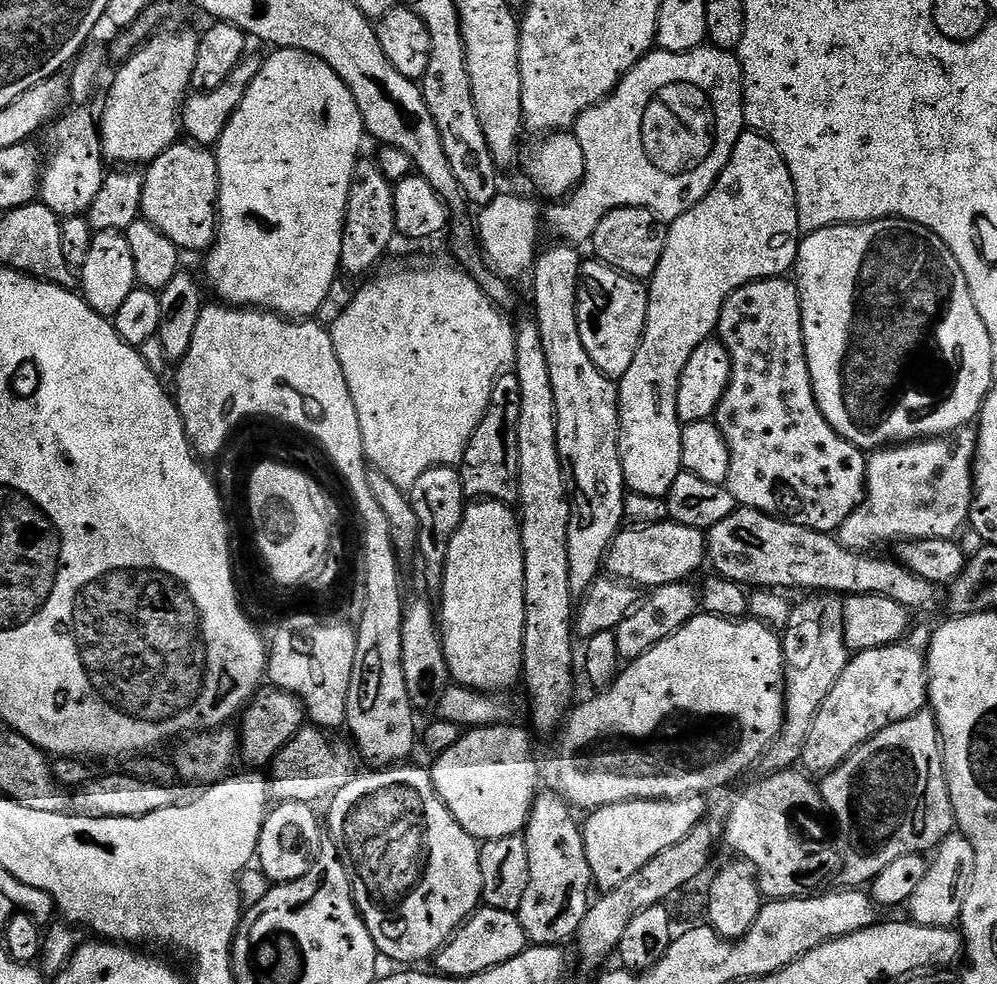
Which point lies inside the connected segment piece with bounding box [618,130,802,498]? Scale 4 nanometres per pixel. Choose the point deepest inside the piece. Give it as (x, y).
(746, 229)

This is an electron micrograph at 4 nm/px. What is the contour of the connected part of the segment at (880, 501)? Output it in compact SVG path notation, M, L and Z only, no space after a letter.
M960 428L946 436L925 438L889 446L873 451L868 456L868 487L864 490L864 501L856 507L854 514L846 518L838 533L841 544L853 550L876 550L887 540L925 540L959 537L960 527L968 524L972 505L972 466L976 459L976 428Z

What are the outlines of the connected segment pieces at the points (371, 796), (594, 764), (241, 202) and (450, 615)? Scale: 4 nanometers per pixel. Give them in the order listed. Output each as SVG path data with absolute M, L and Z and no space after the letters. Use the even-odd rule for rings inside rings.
M411 762L397 763L395 766L377 767L375 770L361 771L352 777L342 790L338 790L331 797L332 805L328 808L328 820L326 816L327 835L335 842L340 850L340 855L348 869L348 876L352 879L352 897L356 903L356 908L360 911L360 917L366 922L366 930L370 930L370 938L374 938L377 953L381 957L389 956L392 960L397 960L400 966L416 966L419 960L431 961L440 947L455 934L456 929L481 907L484 891L482 890L482 870L480 869L480 844L475 836L471 836L450 814L450 810L438 798L434 790L432 773L427 767L419 768Z
M698 614L690 622L686 622L682 630L658 642L658 646L654 646L637 660L631 661L614 683L596 694L593 700L575 708L576 705L567 713L559 733L560 744L564 749L560 752L558 792L573 809L595 810L627 800L681 800L683 796L709 794L708 792L714 791L715 788L726 787L731 780L738 779L755 763L757 765L763 759L767 748L779 736L780 727L784 725L784 646L777 629L768 628L760 620L727 620L721 616Z
M281 48L271 54L273 56L269 60L265 59L261 63L254 82L250 82L238 110L228 120L226 130L220 135L220 142L214 148L220 179L220 202L216 241L206 253L208 261L204 264L204 272L208 275L209 286L216 291L217 301L229 306L255 306L257 309L275 312L285 318L312 318L315 317L318 306L322 306L322 301L326 299L330 286L334 286L334 282L341 275L342 234L346 206L350 198L350 182L356 161L361 155L360 143L366 140L366 133L358 102L354 102L354 94L350 94L342 78L338 78L338 74L330 70L326 61L309 52L293 48Z
M477 499L469 503L464 509L464 517L458 526L458 530L450 538L450 550L446 554L446 566L444 567L444 586L439 593L440 608L438 604L438 627L440 639L444 641L444 653L448 663L448 675L455 683L463 688L474 688L477 692L503 693L503 688L517 687L522 676L522 634L526 630L526 602L524 601L524 551L522 550L522 538L520 537L520 521L517 513L509 505L501 500Z

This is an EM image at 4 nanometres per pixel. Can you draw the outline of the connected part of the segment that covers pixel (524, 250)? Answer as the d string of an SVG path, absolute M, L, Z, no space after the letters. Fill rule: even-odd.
M501 194L494 198L492 204L479 209L480 232L478 228L478 243L482 249L482 255L489 268L505 280L515 281L515 276L531 273L532 265L536 263L538 247L536 243L540 240L540 208L532 200L523 200L520 196L507 196Z

